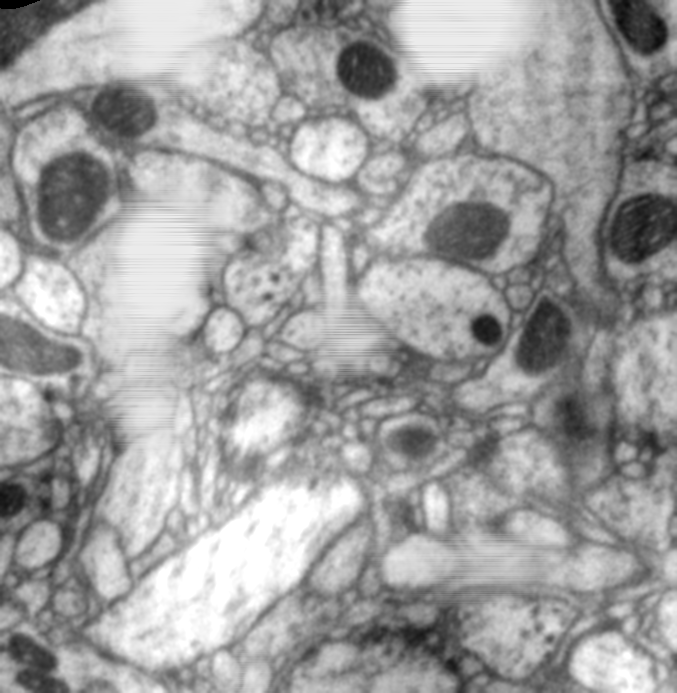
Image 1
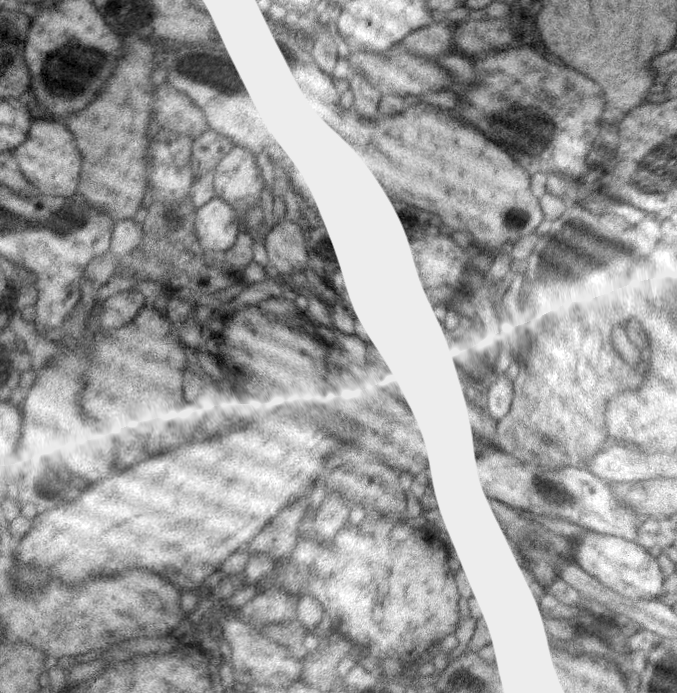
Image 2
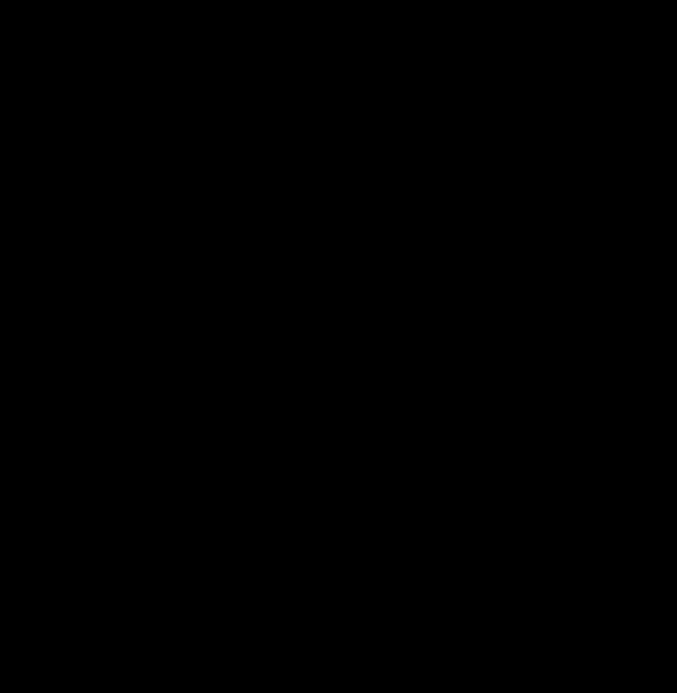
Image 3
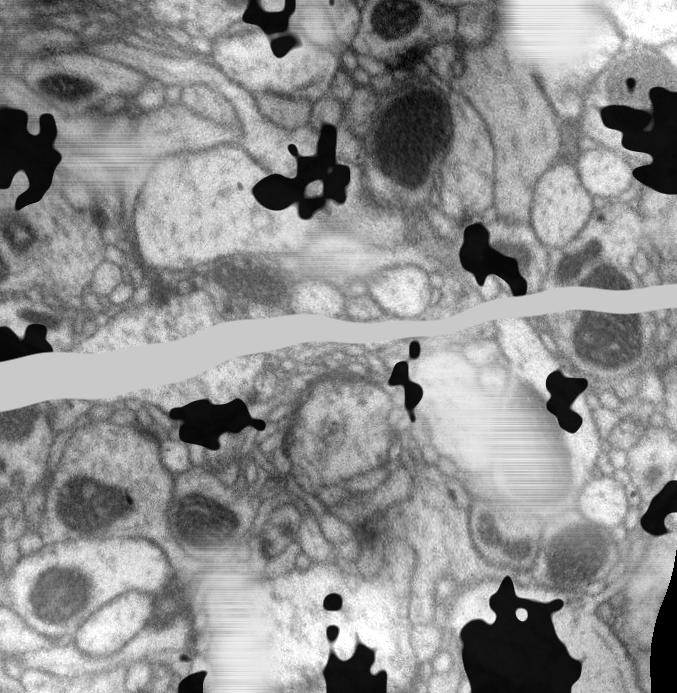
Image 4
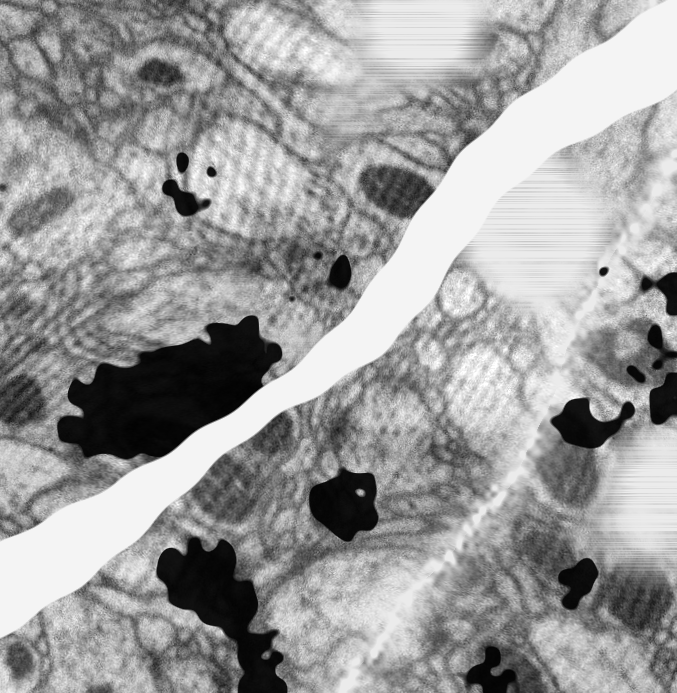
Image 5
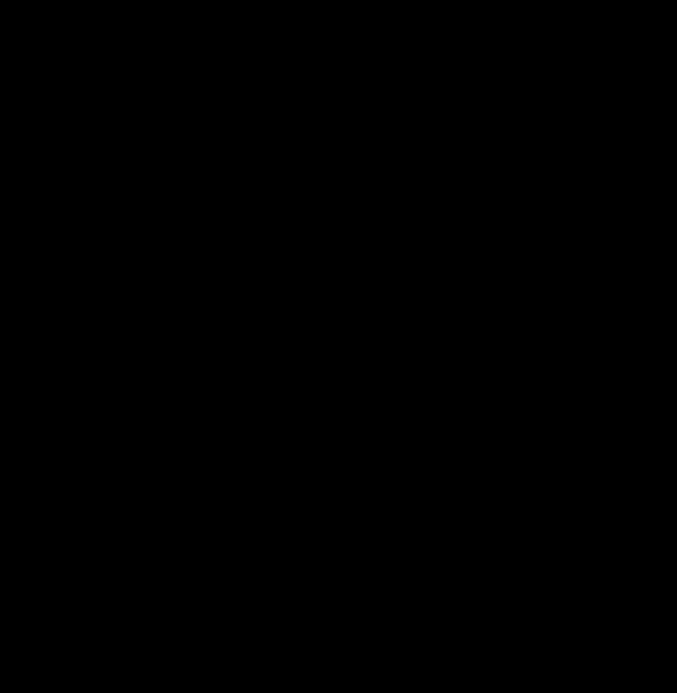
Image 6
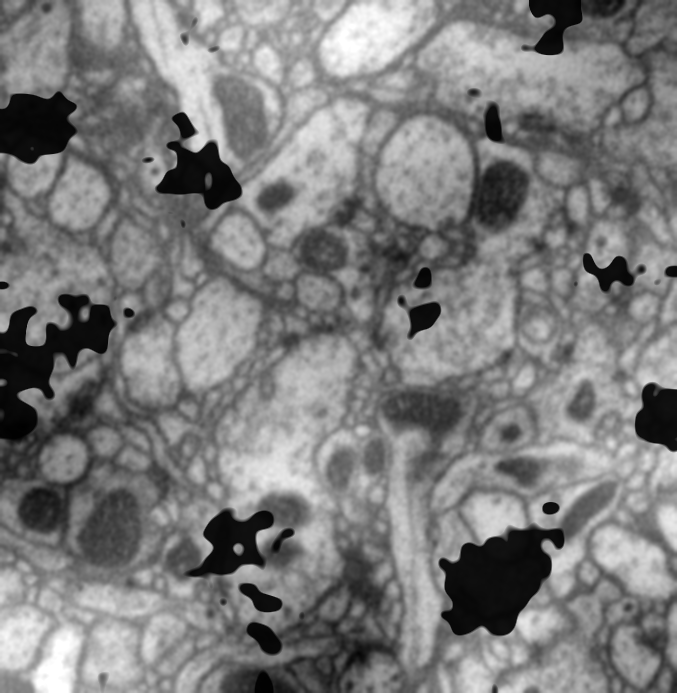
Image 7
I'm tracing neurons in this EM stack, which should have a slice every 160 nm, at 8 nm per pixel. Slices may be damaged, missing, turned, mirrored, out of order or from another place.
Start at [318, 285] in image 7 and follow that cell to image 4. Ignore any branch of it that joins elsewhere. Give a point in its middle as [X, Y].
[317, 300]

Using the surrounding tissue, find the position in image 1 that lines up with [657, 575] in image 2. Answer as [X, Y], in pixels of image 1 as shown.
[635, 661]

